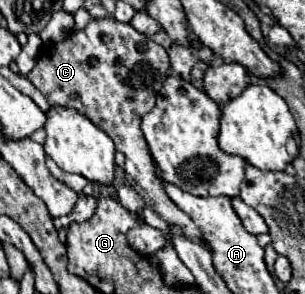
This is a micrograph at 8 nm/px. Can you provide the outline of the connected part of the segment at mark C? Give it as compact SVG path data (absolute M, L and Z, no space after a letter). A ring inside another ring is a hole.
M104 17L90 21L86 29L74 31L62 43L42 47L42 55L38 55L38 61L28 73L28 79L52 107L76 109L78 113L86 115L96 127L106 131L106 135L110 135L114 141L116 151L122 151L126 157L124 173L130 187L168 225L178 227L188 239L194 239L194 243L208 249L208 243L202 239L202 233L194 221L170 201L162 183L158 181L152 155L148 155L146 139L140 129L140 119L154 107L162 79L168 73L170 63L164 47L138 33L130 23L120 23L112 17Z

